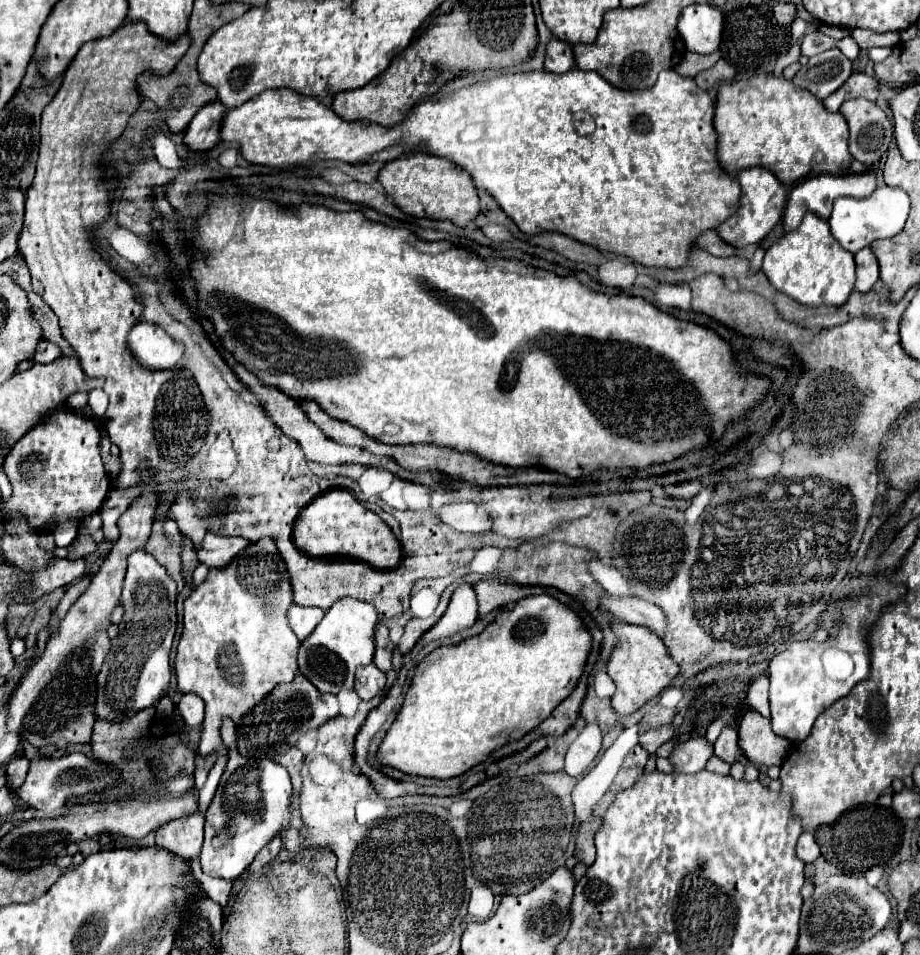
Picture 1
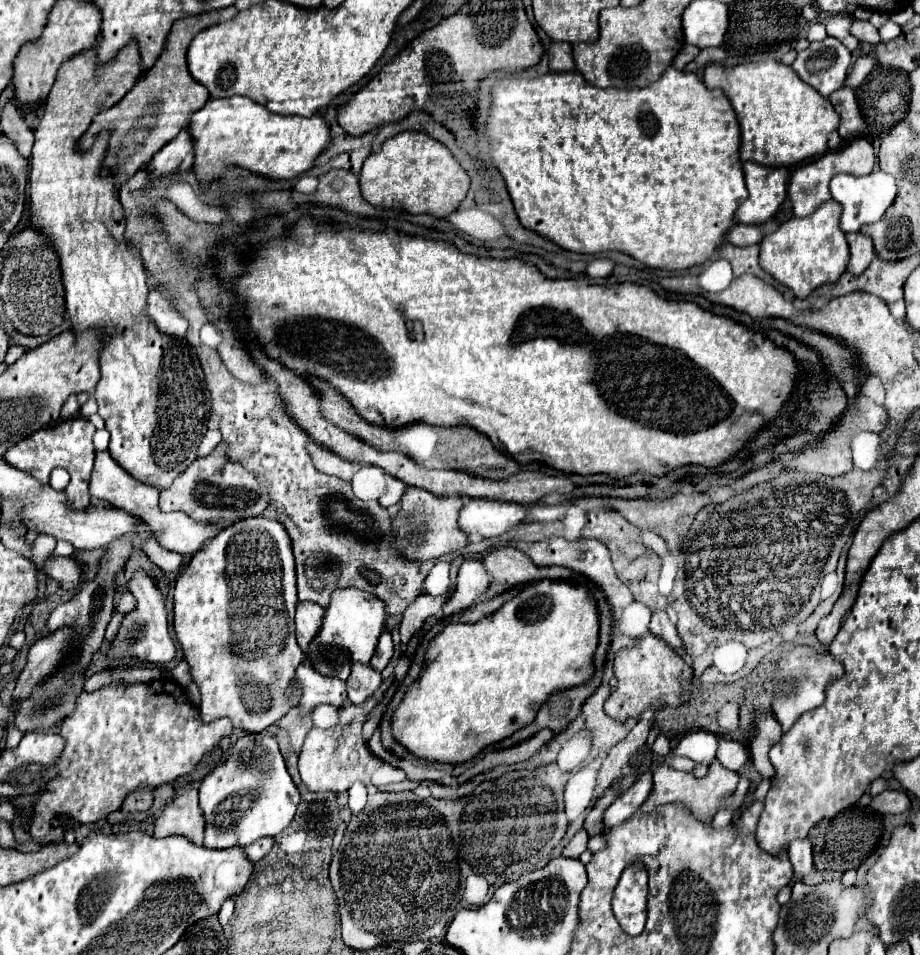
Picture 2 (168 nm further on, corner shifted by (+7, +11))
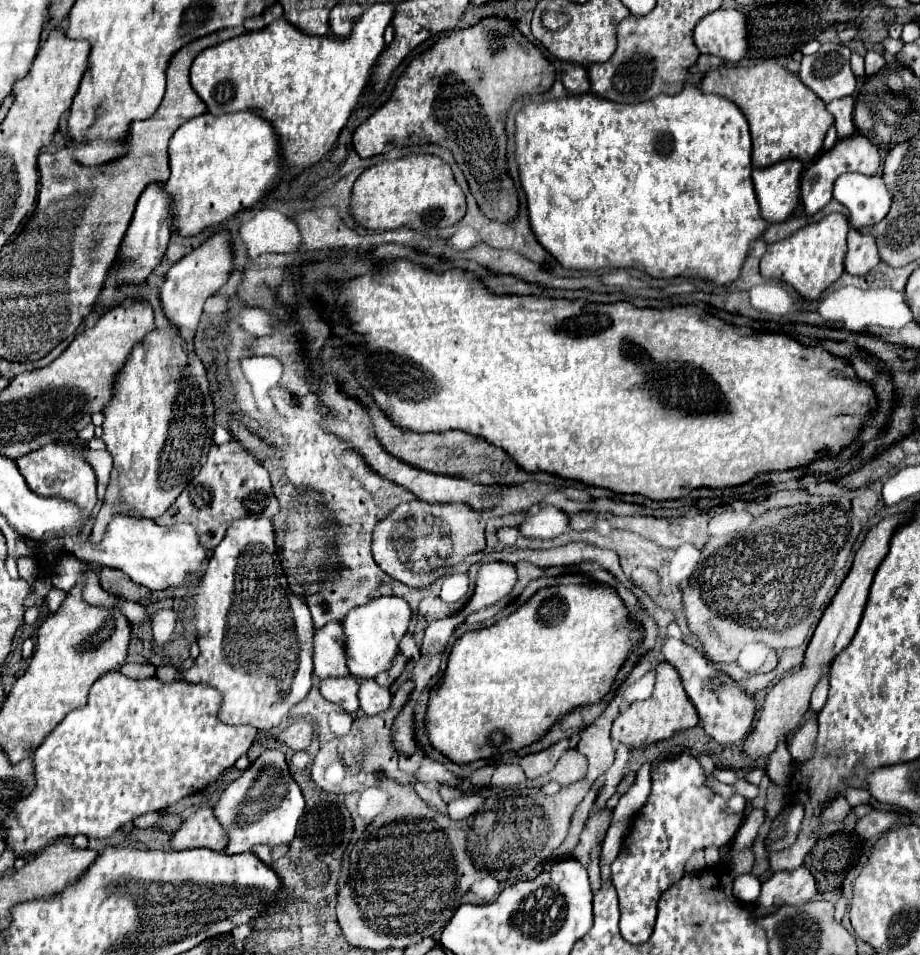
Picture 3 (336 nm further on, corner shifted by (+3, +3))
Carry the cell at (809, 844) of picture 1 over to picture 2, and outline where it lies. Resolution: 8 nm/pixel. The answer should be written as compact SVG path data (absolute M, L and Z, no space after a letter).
M794 840L790 844L790 862L794 876L798 876L800 880L812 870L812 846L808 840Z

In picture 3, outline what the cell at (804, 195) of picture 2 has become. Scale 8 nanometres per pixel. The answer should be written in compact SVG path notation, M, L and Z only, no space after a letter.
M854 134L850 138L838 140L836 146L828 152L824 152L802 176L802 184L800 184L800 192L802 192L802 202L804 202L804 210L808 216L814 216L818 210L822 210L830 200L832 200L832 184L834 180L844 174L844 172L860 172L866 176L876 174L880 166L880 154L878 148L862 134Z

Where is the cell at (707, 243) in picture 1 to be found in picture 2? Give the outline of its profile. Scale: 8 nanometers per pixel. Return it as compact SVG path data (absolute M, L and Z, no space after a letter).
M738 224L734 226L728 236L726 236L728 242L736 244L736 246L750 246L750 244L760 244L762 240L762 230L760 226L754 226L754 224Z

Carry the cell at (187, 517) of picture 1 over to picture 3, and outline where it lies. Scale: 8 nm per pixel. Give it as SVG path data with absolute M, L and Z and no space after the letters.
M232 440L228 444L210 448L208 460L198 476L192 478L192 484L186 486L186 490L174 500L174 504L160 518L156 518L156 524L170 526L176 522L188 522L196 528L200 544L210 550L220 544L228 524L232 524L234 520L260 516L272 518L278 514L278 510L280 504L272 492L268 472L248 454L246 448L242 448L240 442Z

